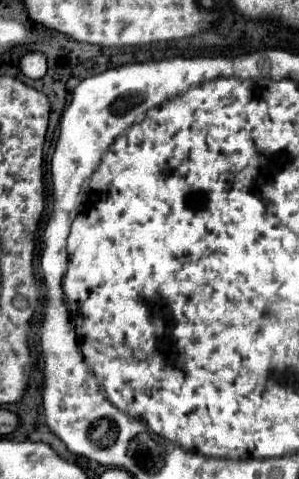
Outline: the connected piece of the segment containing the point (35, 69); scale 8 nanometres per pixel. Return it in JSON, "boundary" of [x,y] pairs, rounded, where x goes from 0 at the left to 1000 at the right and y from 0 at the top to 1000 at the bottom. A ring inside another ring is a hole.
{"boundary":[[[90,111],[70,127],[64,127],[70,152],[97,165],[137,165],[157,148],[157,123],[144,111]]]}

